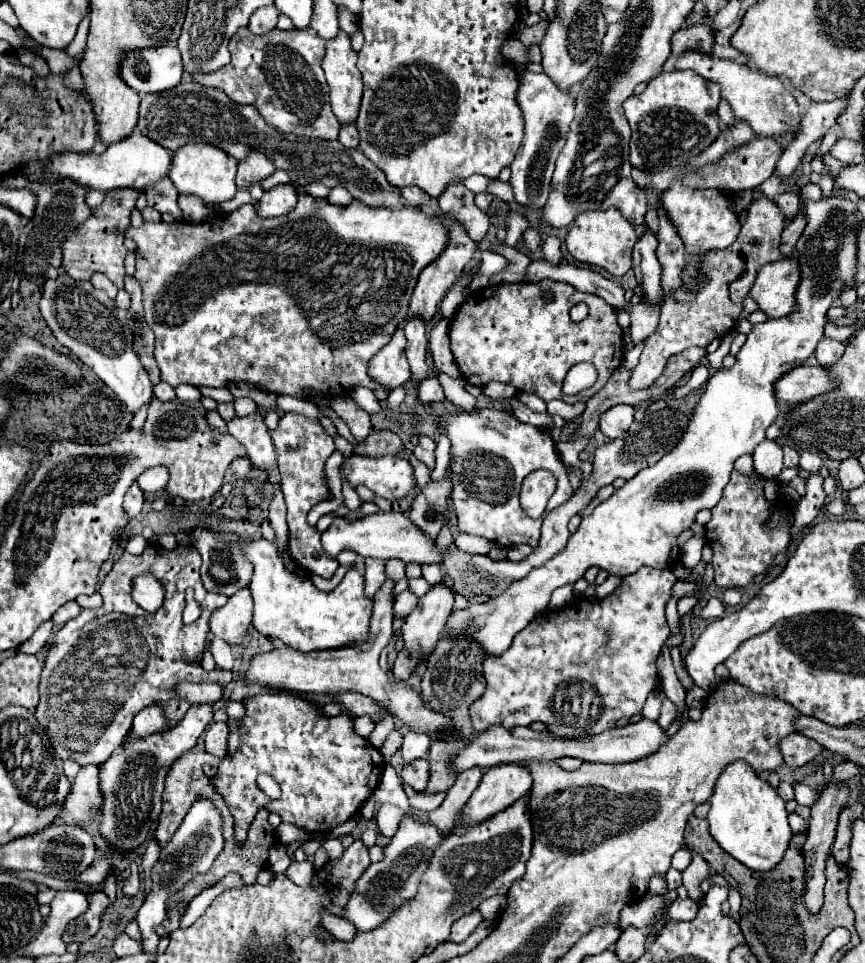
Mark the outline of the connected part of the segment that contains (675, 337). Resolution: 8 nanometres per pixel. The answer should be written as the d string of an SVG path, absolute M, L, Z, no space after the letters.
M758 197L748 205L746 211L746 221L740 227L738 239L722 249L722 251L708 251L708 255L688 255L686 257L686 265L682 269L682 285L664 297L662 309L660 309L660 323L658 329L648 337L644 351L640 355L640 363L636 365L636 369L630 375L630 389L638 391L638 389L648 389L664 371L666 361L676 355L682 353L686 347L708 347L708 343L716 337L726 335L728 331L732 331L732 327L736 327L738 317L742 313L742 301L748 295L754 277L758 273L758 269L770 261L776 261L780 257L780 233L786 227L786 217L782 213L782 209L768 197Z

